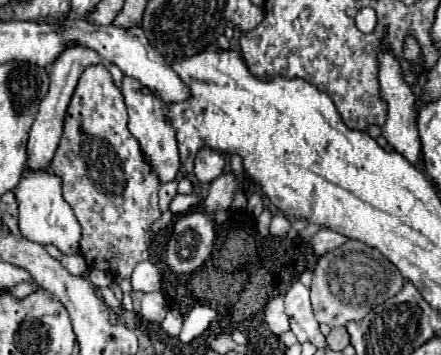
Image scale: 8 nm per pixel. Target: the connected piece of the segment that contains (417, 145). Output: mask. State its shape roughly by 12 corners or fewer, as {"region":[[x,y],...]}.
{"region":[[391,52],[379,54],[381,132],[421,166],[415,94]]}

